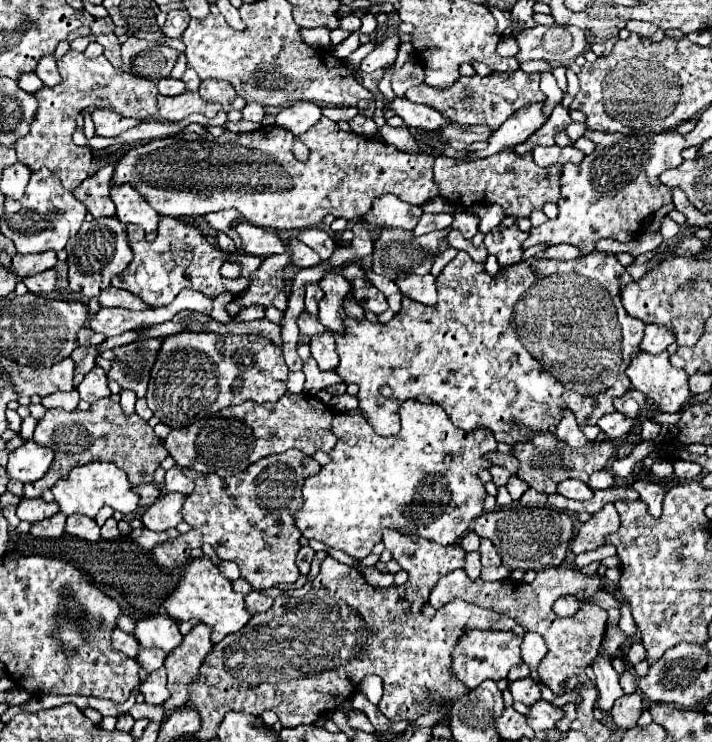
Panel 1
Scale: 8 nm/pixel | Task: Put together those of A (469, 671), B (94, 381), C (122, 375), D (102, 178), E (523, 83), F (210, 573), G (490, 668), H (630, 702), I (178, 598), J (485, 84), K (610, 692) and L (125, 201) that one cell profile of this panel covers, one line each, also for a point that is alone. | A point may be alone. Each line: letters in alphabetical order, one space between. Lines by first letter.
A G
B
C
D
E J
F I
H
K
L

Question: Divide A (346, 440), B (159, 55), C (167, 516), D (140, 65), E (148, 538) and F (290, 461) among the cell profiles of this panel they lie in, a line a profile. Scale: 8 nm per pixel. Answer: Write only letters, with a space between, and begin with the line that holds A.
A
B D
C
E
F

